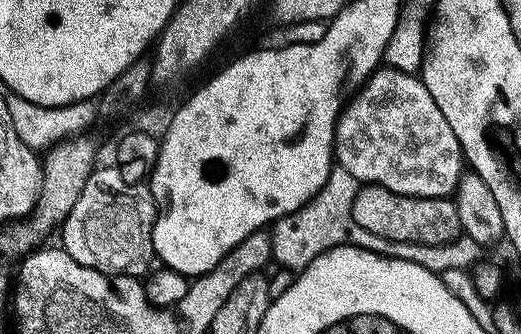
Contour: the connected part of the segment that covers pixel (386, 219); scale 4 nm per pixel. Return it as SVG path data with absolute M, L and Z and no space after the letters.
M367 184L359 190L353 204L353 219L364 231L379 235L380 239L392 239L392 243L440 247L463 236L460 211L453 200L405 197L378 185Z

